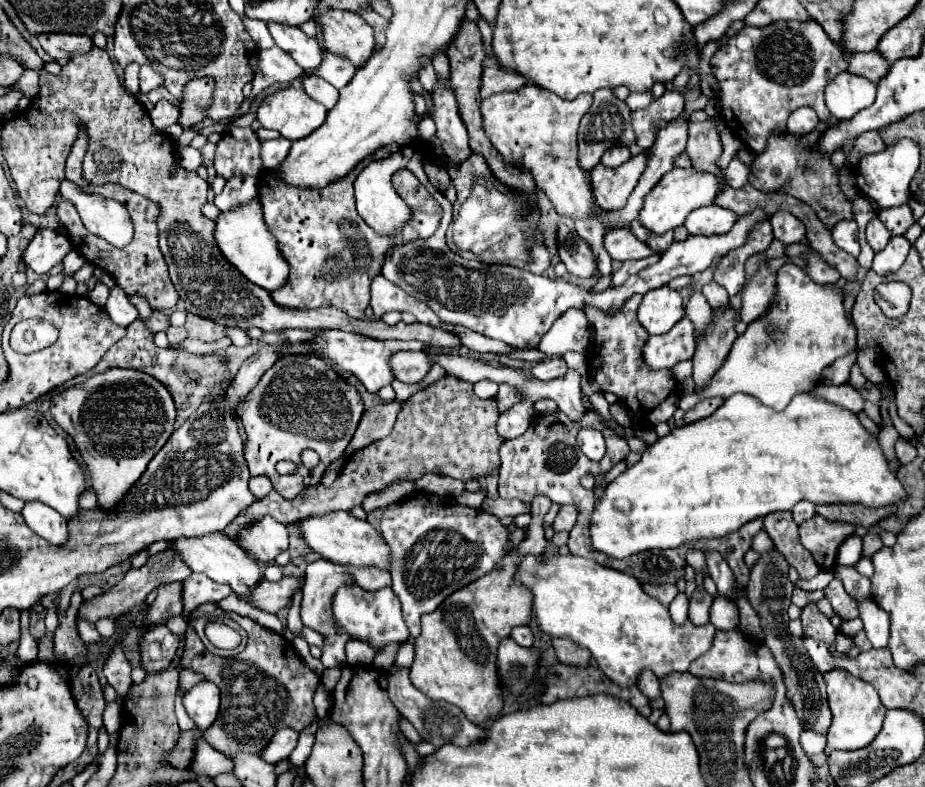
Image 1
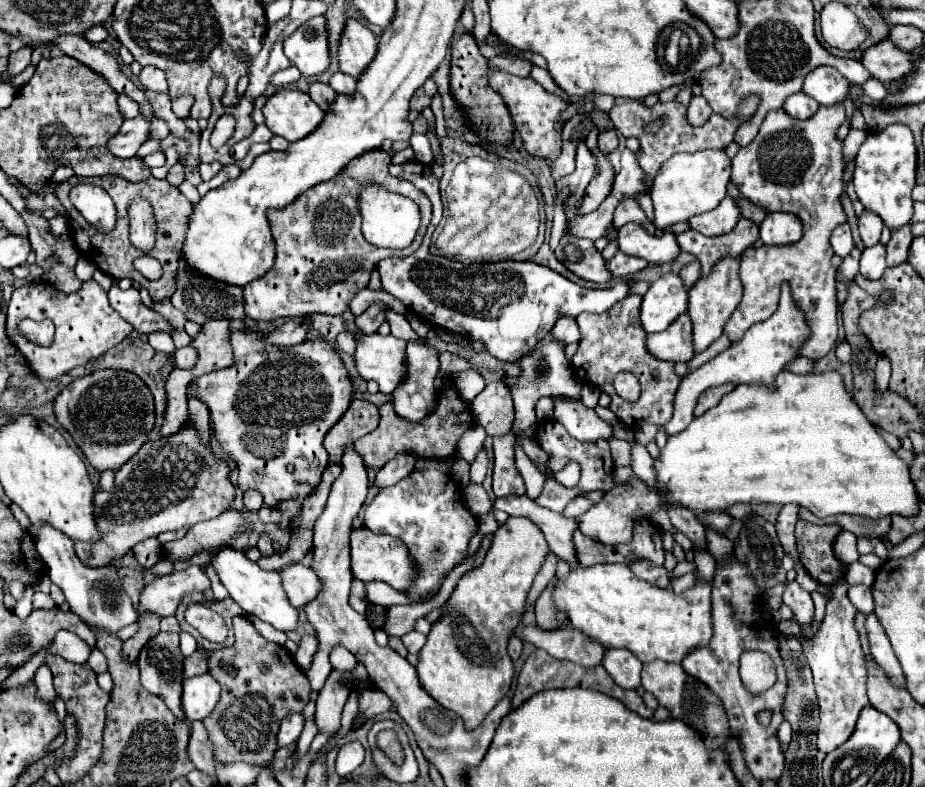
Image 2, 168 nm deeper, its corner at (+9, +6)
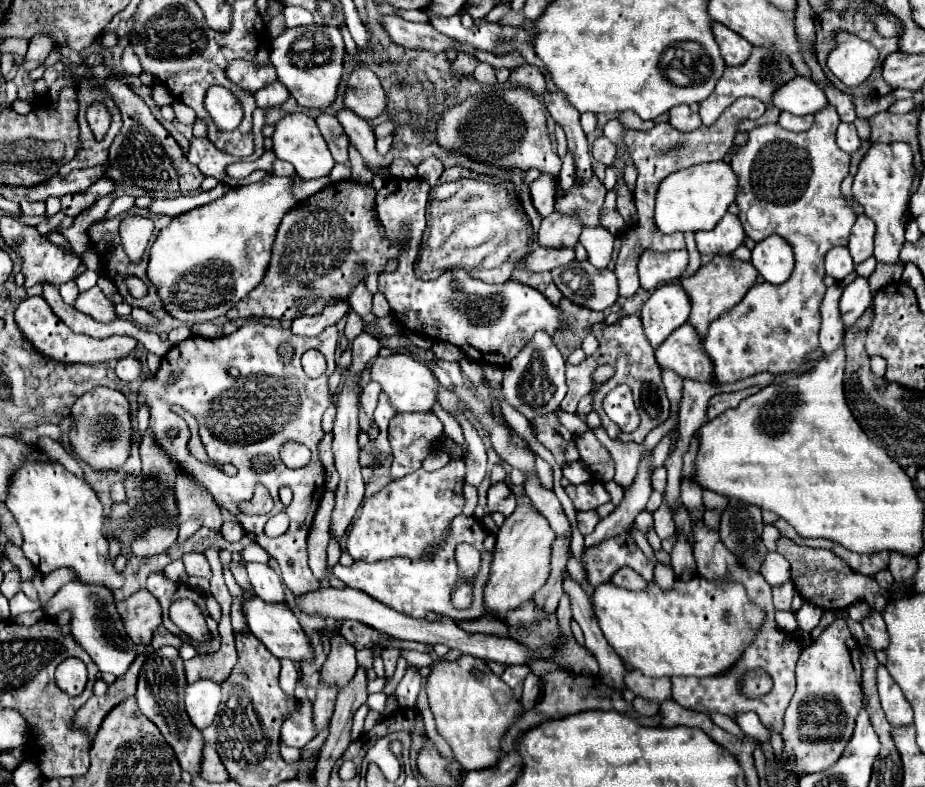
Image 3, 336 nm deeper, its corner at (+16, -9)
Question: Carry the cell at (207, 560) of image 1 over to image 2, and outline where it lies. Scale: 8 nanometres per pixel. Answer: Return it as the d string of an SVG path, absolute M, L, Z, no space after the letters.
M221 549L209 563L217 569L221 583L227 587L229 595L243 607L245 613L257 615L261 621L271 623L277 631L283 631L283 633L297 629L299 611L289 603L277 571L263 571L255 561L249 561L243 555L243 551L237 551L237 549Z

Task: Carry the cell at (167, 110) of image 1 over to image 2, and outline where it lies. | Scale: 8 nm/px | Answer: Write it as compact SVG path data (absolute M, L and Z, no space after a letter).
M145 117L127 119L123 121L119 133L107 141L107 149L111 155L119 159L129 159L147 141L147 133L149 133L149 121Z

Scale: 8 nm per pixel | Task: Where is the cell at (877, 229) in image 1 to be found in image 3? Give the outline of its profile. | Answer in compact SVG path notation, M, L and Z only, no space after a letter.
M860 214L856 218L856 224L852 228L852 234L850 234L850 244L848 244L848 250L850 250L850 256L854 258L856 264L864 262L866 258L872 256L872 250L874 250L874 222L870 218L866 218L864 214Z

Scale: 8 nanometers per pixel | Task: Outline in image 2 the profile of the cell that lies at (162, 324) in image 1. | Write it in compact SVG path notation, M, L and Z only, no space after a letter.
M111 285L111 289L107 291L109 295L109 303L111 307L125 319L129 321L139 333L153 333L153 331L163 331L169 333L171 337L179 335L179 329L173 327L167 319L163 319L157 311L145 307L141 303L139 291L137 289L119 289L117 285Z

